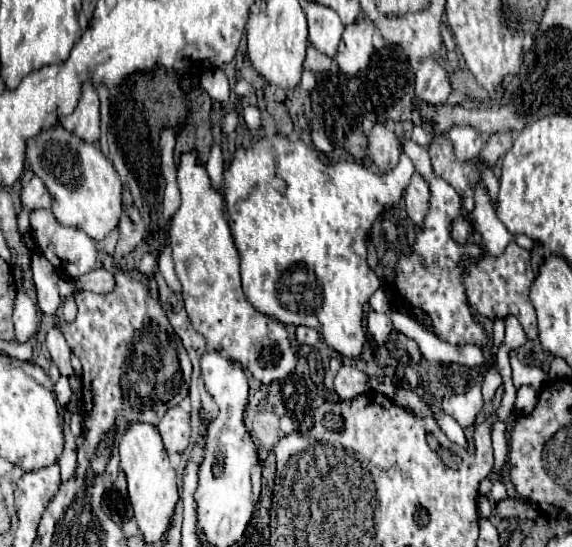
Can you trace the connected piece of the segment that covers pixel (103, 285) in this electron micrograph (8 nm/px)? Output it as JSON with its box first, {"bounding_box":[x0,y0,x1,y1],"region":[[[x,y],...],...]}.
{"bounding_box":[75,267,115,293],"region":[[[99,267],[99,269],[93,269],[93,271],[85,273],[83,277],[79,277],[75,281],[75,287],[79,291],[87,289],[87,291],[93,291],[93,293],[107,293],[107,291],[113,289],[113,283],[115,283],[113,275],[109,271],[105,271],[103,267]]]}

